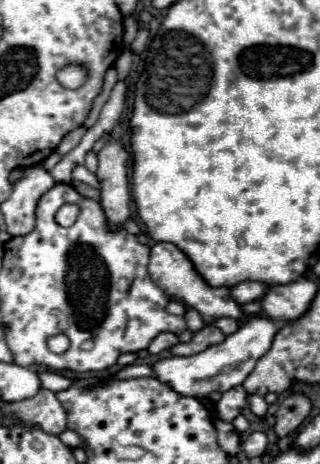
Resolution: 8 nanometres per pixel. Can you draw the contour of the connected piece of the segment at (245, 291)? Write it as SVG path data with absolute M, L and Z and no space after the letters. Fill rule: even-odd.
M239 283L231 289L231 297L237 303L245 305L245 303L261 299L267 293L267 289L269 289L269 285L265 285L265 283Z

